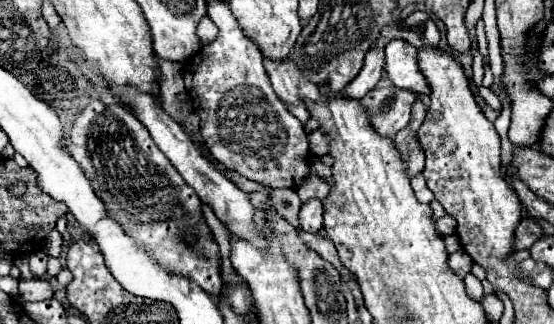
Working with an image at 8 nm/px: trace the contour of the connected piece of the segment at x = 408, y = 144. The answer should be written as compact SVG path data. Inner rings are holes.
M418 99L412 107L412 119L408 123L408 127L404 127L402 131L398 131L394 143L398 147L398 151L404 155L404 159L408 161L408 169L410 169L410 179L420 175L422 169L424 169L424 161L426 161L426 155L424 155L424 149L418 141L418 129L424 121L424 115L426 115L426 109L422 105L422 101Z

